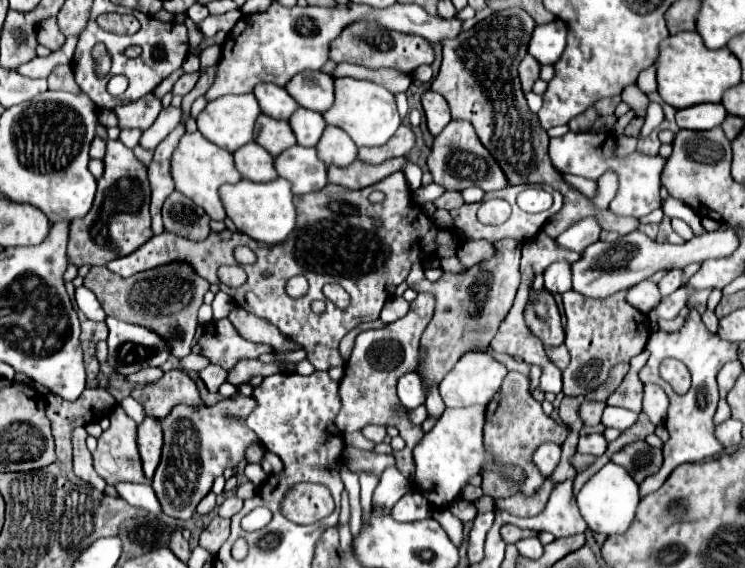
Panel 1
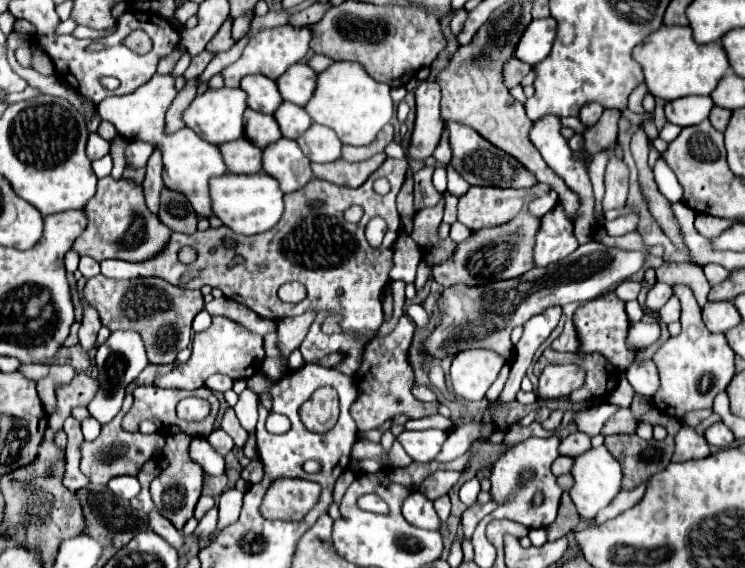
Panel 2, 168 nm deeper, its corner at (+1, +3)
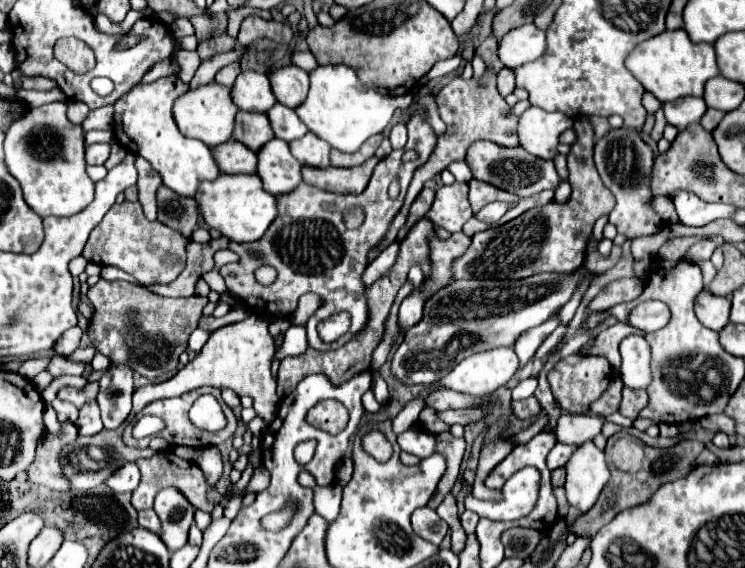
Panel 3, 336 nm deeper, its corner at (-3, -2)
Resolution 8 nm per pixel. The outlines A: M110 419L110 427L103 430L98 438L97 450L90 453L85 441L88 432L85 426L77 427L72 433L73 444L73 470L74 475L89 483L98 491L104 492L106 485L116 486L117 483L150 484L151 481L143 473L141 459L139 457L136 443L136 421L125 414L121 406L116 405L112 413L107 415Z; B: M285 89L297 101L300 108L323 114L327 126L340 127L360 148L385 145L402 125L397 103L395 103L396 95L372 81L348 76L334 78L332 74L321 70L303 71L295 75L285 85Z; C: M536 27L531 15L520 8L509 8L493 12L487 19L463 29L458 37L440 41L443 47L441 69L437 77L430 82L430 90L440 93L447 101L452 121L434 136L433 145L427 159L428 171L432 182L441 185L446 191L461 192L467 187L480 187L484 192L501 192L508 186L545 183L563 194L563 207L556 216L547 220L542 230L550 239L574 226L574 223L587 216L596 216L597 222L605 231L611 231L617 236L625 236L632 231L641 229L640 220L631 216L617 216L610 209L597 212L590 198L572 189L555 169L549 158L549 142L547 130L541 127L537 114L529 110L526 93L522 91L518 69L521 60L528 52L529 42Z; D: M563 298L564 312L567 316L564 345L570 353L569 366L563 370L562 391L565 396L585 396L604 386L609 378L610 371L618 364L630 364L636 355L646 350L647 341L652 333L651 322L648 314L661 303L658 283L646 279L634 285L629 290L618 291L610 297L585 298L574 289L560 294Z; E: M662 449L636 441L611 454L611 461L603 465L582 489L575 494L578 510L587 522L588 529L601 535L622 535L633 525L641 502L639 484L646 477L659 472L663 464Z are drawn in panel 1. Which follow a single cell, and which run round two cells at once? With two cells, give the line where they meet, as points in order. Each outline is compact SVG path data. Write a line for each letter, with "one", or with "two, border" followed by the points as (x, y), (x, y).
A: two, border (92, 454), (93, 469), (108, 484)
B: two, border (335, 78), (333, 81), (334, 96), (332, 104), (321, 113)
C: two, border (452, 120), (464, 119), (474, 128), (480, 143), (501, 169), (508, 185)
D: two, border (627, 290), (625, 298), (636, 308), (647, 314)
E: two, border (611, 461), (622, 466), (638, 484)

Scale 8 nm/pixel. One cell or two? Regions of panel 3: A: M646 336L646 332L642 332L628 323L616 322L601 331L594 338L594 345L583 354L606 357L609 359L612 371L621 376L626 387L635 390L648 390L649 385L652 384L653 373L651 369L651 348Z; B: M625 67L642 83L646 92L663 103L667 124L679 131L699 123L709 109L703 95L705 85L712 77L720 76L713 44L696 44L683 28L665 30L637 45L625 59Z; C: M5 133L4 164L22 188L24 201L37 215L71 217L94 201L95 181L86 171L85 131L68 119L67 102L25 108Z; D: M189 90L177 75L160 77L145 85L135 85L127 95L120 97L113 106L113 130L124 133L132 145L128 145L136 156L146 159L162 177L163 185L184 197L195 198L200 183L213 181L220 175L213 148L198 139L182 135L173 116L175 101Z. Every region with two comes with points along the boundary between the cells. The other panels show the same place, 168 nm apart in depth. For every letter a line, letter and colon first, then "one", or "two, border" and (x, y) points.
A: two, border (645, 336), (632, 333), (620, 341), (618, 352), (621, 358), (621, 365), (618, 373)
B: two, border (702, 97), (687, 95), (663, 103)
C: one
D: one

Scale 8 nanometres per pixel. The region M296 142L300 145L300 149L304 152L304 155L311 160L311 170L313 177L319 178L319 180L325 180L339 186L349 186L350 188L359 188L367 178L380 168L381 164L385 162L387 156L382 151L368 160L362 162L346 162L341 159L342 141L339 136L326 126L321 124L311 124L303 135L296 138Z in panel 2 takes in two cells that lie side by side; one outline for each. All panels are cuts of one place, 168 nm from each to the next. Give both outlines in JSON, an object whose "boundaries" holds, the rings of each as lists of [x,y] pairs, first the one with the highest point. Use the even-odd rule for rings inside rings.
{"boundaries":[[[[321,124],[309,125],[296,142],[311,163],[325,164],[341,159],[342,141],[333,130]]],[[[382,151],[362,162],[351,163],[339,159],[325,164],[311,163],[311,170],[313,177],[319,180],[339,186],[359,188],[377,168],[380,168],[386,158],[386,154]]]]}

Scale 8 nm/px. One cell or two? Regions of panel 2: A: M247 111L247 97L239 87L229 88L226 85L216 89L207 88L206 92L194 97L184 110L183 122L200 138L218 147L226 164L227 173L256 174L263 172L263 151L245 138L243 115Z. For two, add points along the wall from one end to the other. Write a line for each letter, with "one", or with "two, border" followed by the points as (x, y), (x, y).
A: two, border (244, 137), (220, 143), (217, 146)

